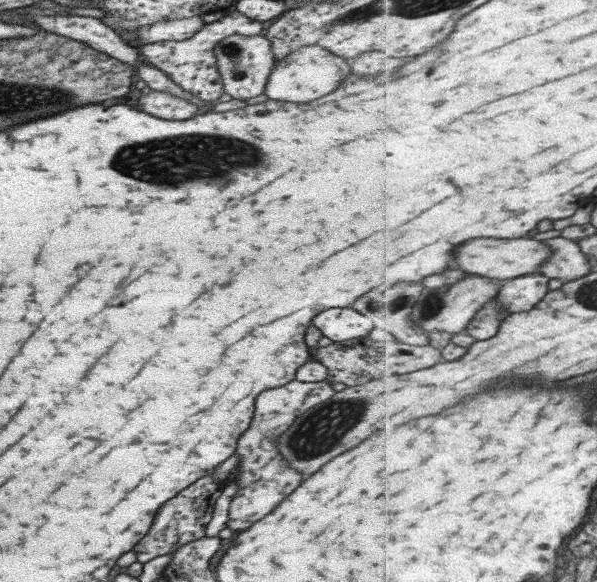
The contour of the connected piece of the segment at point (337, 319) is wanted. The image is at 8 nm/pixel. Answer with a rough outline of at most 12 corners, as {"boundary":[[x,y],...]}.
{"boundary":[[329,308],[313,324],[330,342],[377,335],[375,321]]}

